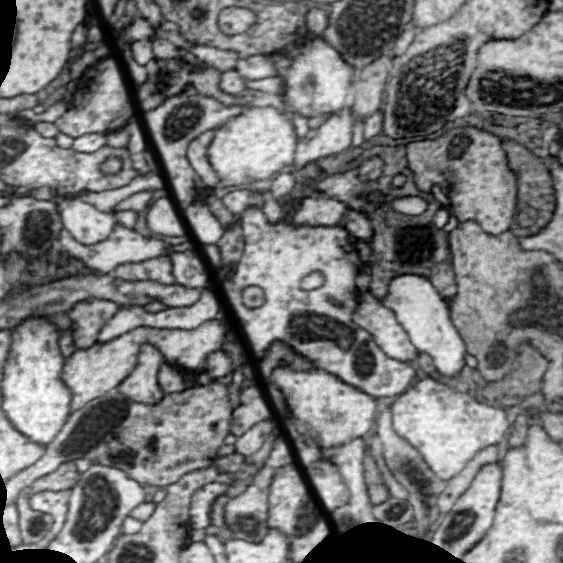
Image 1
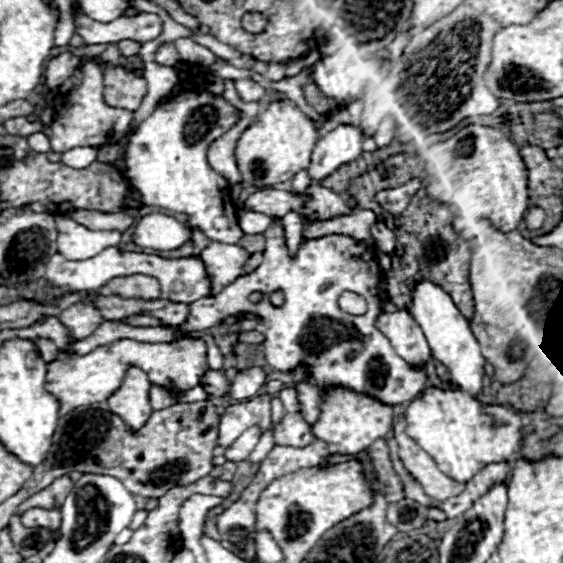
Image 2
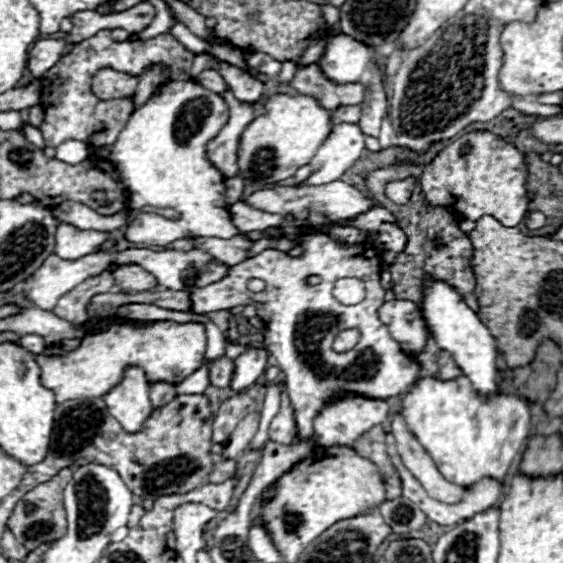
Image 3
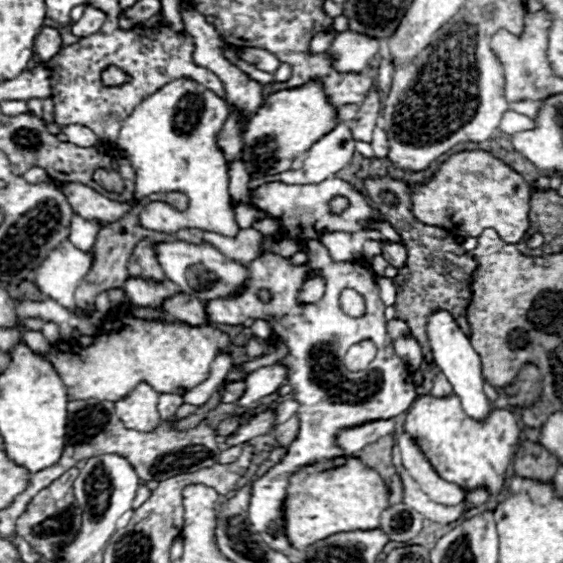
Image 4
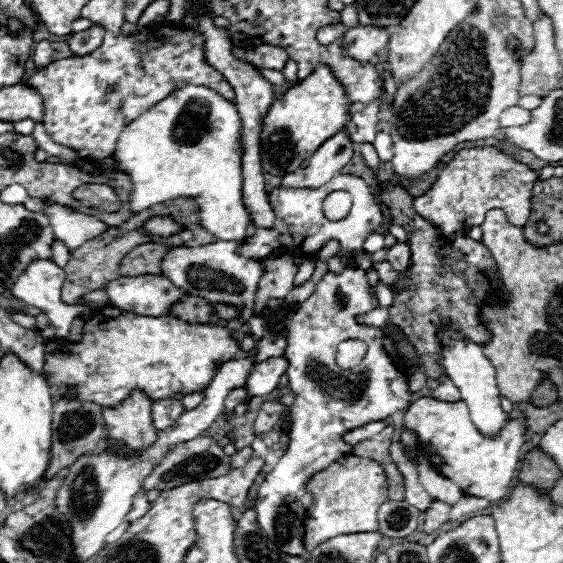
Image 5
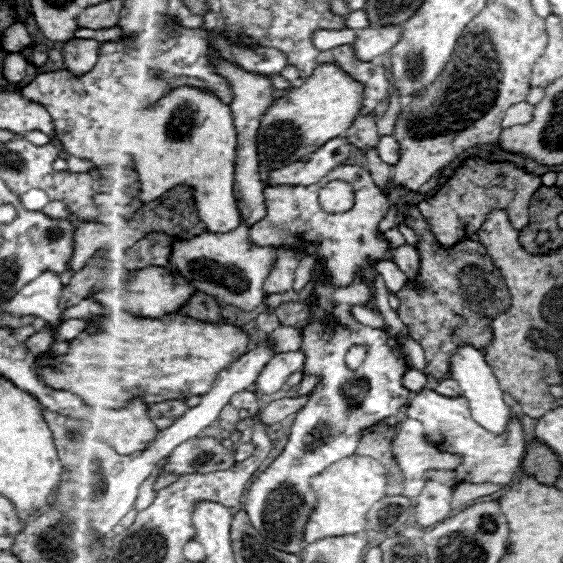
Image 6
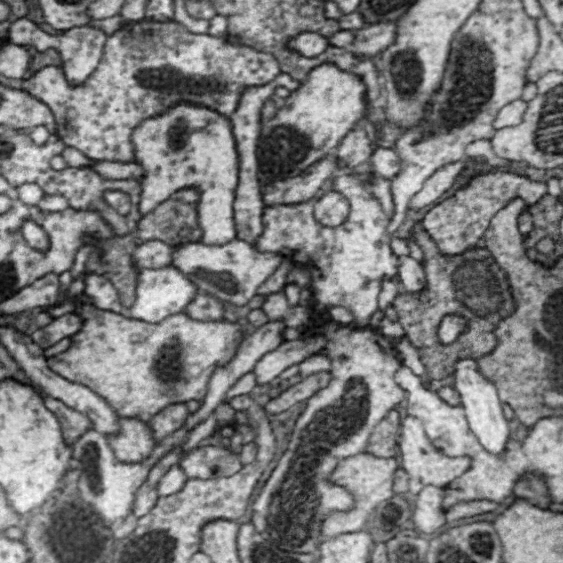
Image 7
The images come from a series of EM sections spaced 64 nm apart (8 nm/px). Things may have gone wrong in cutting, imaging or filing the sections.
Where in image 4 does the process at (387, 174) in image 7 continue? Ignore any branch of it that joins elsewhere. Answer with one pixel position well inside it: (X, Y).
(380, 144)

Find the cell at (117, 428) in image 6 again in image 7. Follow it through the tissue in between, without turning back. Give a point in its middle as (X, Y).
(135, 444)

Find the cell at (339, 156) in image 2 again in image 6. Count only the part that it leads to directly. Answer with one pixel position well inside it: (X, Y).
(322, 163)

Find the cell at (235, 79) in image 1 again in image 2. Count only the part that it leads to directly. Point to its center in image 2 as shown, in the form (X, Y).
(249, 91)

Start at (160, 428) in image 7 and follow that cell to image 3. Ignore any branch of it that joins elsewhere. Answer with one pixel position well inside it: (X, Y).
(160, 395)

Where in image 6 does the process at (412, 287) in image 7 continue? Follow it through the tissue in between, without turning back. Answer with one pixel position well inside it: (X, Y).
(408, 261)

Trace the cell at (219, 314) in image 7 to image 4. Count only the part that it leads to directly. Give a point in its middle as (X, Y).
(193, 312)

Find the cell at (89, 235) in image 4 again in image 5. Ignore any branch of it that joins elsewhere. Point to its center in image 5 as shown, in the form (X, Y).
(60, 253)

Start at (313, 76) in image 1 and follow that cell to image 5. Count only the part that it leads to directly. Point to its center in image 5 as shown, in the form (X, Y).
(362, 42)

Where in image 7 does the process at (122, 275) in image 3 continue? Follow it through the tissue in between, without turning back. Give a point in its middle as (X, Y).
(152, 255)

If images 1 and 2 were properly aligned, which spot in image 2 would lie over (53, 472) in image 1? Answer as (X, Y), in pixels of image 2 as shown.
(44, 485)

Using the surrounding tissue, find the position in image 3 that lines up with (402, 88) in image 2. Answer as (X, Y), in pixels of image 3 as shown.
(409, 88)

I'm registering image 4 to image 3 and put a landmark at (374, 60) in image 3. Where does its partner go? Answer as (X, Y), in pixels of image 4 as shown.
(373, 59)

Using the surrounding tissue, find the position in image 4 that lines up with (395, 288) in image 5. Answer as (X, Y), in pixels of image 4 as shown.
(398, 293)

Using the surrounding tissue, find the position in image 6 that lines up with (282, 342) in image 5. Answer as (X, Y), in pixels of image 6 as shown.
(290, 341)

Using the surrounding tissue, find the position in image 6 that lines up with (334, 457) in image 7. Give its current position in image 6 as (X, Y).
(329, 462)

